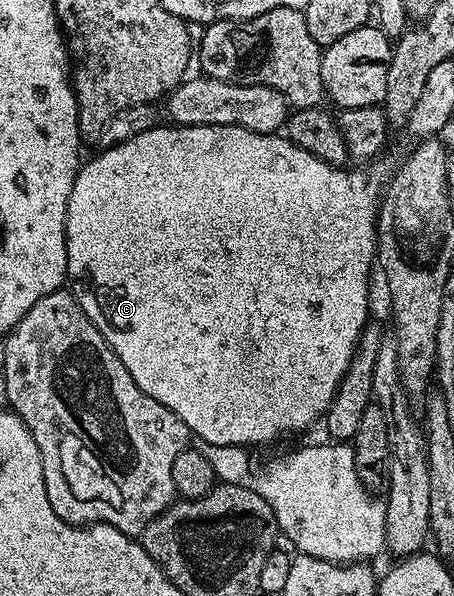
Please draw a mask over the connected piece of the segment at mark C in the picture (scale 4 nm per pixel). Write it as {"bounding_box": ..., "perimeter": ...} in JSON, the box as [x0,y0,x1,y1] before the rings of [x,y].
{"bounding_box":[65,124,379,448],"perimeter":[[[158,124],[158,125],[156,125],[156,126],[154,126],[154,127],[153,127],[153,129],[151,129],[151,130],[148,130],[148,131],[147,131],[147,132],[143,132],[143,133],[142,133],[142,134],[140,134],[140,135],[139,135],[139,136],[135,136],[135,137],[134,137],[134,138],[132,138],[132,139],[131,139],[131,140],[127,140],[127,141],[126,141],[126,142],[121,142],[121,143],[119,143],[119,145],[117,145],[117,146],[111,146],[111,147],[108,147],[108,148],[105,148],[105,149],[102,149],[102,150],[101,150],[101,151],[100,151],[100,152],[97,152],[97,153],[101,153],[101,154],[97,154],[97,155],[95,155],[95,156],[94,156],[94,158],[93,158],[93,159],[91,159],[91,160],[90,160],[90,162],[89,162],[89,159],[88,159],[88,161],[86,161],[86,162],[85,162],[85,163],[84,163],[84,165],[82,165],[82,167],[81,167],[81,169],[80,169],[80,170],[78,170],[78,172],[77,172],[77,175],[76,175],[76,176],[75,176],[75,184],[74,184],[74,185],[73,185],[73,187],[72,187],[72,188],[71,188],[71,196],[70,196],[70,197],[69,197],[69,199],[68,199],[68,200],[67,200],[67,220],[66,220],[66,221],[65,221],[65,273],[66,273],[66,275],[68,275],[68,277],[69,277],[69,278],[70,278],[70,279],[72,279],[72,281],[73,281],[73,278],[74,278],[74,280],[75,280],[75,281],[77,281],[77,290],[78,290],[78,291],[77,291],[77,290],[76,290],[76,293],[77,293],[77,294],[78,294],[78,295],[79,295],[79,298],[80,298],[80,303],[81,303],[81,307],[82,307],[82,308],[83,308],[83,312],[84,312],[84,313],[85,313],[85,315],[87,315],[87,316],[88,316],[88,317],[89,317],[89,319],[90,319],[90,320],[91,320],[91,324],[95,324],[95,328],[99,328],[99,332],[100,332],[100,333],[101,333],[101,335],[102,335],[102,336],[104,336],[104,338],[105,338],[105,339],[106,339],[106,340],[107,340],[107,344],[108,344],[108,345],[109,345],[109,347],[111,347],[111,349],[112,349],[112,350],[114,350],[114,352],[115,352],[115,353],[117,353],[117,355],[118,355],[118,356],[119,356],[119,360],[123,360],[123,364],[124,364],[124,365],[125,365],[125,367],[126,367],[126,368],[127,368],[127,372],[131,372],[131,380],[135,380],[135,384],[139,384],[139,388],[143,388],[143,392],[147,392],[147,396],[151,396],[151,400],[159,400],[159,404],[163,404],[163,408],[167,408],[167,409],[168,409],[168,410],[170,410],[170,411],[171,411],[171,412],[175,412],[175,416],[179,416],[179,420],[183,420],[183,424],[184,424],[184,425],[185,425],[185,426],[186,426],[186,428],[187,428],[187,429],[188,429],[188,430],[189,430],[189,432],[190,432],[190,435],[192,435],[192,437],[193,437],[193,438],[194,438],[194,439],[197,439],[197,440],[200,440],[200,441],[203,441],[203,442],[206,442],[206,443],[207,443],[207,444],[215,444],[215,445],[216,445],[216,446],[243,446],[243,447],[246,447],[246,448],[254,448],[254,447],[253,447],[253,446],[261,446],[261,445],[263,445],[263,444],[264,444],[264,442],[273,442],[273,441],[275,441],[275,440],[276,440],[276,438],[281,438],[281,437],[283,437],[283,436],[284,436],[284,434],[297,434],[297,433],[299,433],[299,432],[300,432],[300,430],[305,430],[305,429],[307,429],[307,428],[308,428],[308,426],[313,426],[313,425],[315,425],[315,424],[316,424],[316,422],[317,422],[317,425],[318,425],[318,423],[320,423],[320,422],[321,422],[321,421],[322,421],[322,419],[324,419],[324,416],[325,416],[325,411],[326,411],[326,410],[328,410],[328,409],[329,409],[329,405],[330,405],[330,404],[332,404],[332,403],[333,403],[333,398],[334,398],[334,397],[335,397],[335,395],[336,395],[336,394],[337,394],[337,389],[339,389],[339,388],[340,388],[340,387],[341,387],[341,381],[342,381],[342,380],[343,380],[343,376],[344,376],[344,375],[345,375],[345,373],[346,373],[346,372],[347,372],[347,368],[348,368],[348,367],[349,367],[349,365],[350,365],[350,364],[351,364],[351,360],[352,360],[352,359],[353,359],[353,355],[354,355],[354,354],[356,354],[356,352],[357,352],[357,346],[358,346],[358,344],[359,344],[359,343],[361,343],[361,334],[362,334],[362,333],[363,333],[363,331],[364,331],[364,330],[365,330],[365,328],[366,328],[366,325],[367,325],[367,323],[368,323],[368,322],[369,322],[369,321],[370,321],[370,318],[369,318],[369,273],[371,273],[371,272],[372,272],[372,270],[373,270],[373,266],[374,266],[374,270],[375,270],[375,255],[376,255],[376,252],[377,252],[377,212],[378,212],[378,209],[379,209],[379,186],[378,186],[378,190],[377,190],[377,186],[376,186],[376,184],[375,184],[375,183],[373,183],[373,182],[372,182],[372,180],[371,180],[371,179],[369,179],[369,178],[368,178],[368,176],[367,176],[367,175],[365,175],[365,174],[364,174],[364,172],[363,172],[363,171],[361,171],[361,170],[357,170],[357,171],[355,171],[355,172],[354,172],[354,174],[353,174],[353,175],[349,175],[349,174],[348,174],[348,172],[347,172],[347,171],[348,171],[348,169],[345,169],[345,168],[338,168],[338,167],[336,167],[336,166],[332,166],[332,165],[331,165],[331,164],[327,164],[327,163],[326,163],[326,162],[324,162],[324,161],[323,161],[323,160],[319,160],[319,156],[311,156],[311,152],[307,152],[307,151],[306,151],[306,150],[304,150],[304,149],[303,149],[303,148],[299,148],[299,147],[298,147],[298,146],[297,146],[297,145],[295,145],[295,144],[294,144],[294,143],[293,143],[293,142],[290,142],[290,141],[289,141],[289,139],[288,139],[288,138],[286,138],[286,137],[284,137],[284,136],[278,136],[278,135],[277,135],[277,134],[260,134],[260,133],[259,133],[259,132],[251,132],[251,131],[250,131],[250,130],[248,130],[248,129],[247,129],[247,128],[243,128],[243,127],[242,127],[242,126],[178,126],[178,125],[176,125],[176,124],[168,124],[168,125],[169,125],[169,126],[164,126],[164,124]]]}

